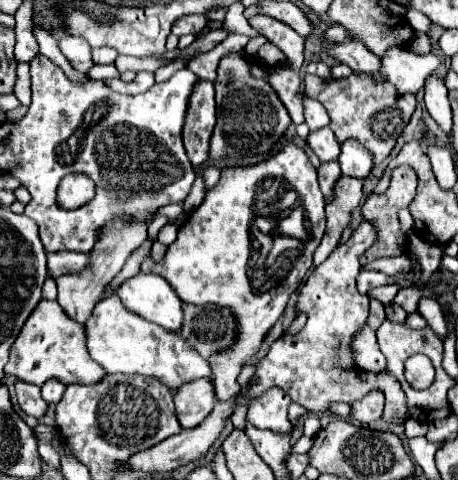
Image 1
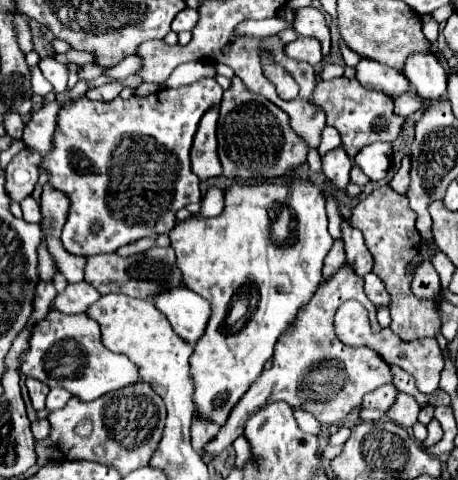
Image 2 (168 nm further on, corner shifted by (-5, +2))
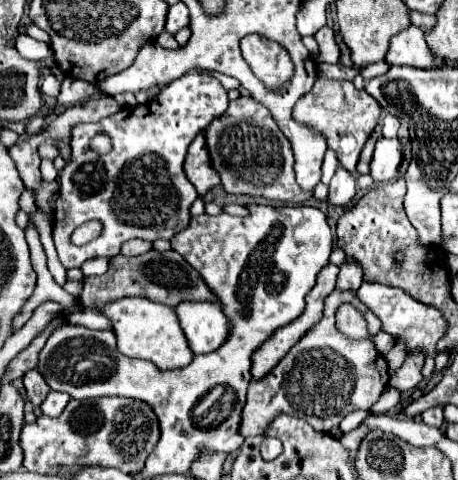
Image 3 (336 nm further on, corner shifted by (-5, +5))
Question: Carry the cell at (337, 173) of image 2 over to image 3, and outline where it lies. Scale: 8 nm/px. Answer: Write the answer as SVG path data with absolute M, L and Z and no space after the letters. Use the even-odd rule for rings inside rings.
M338 167L336 175L330 181L328 201L336 207L346 207L354 197L356 197L356 179L348 175L348 171Z

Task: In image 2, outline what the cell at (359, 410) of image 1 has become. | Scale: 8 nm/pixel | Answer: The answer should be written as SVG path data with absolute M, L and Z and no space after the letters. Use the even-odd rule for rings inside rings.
M384 384L364 396L362 406L364 408L378 408L378 410L388 410L390 404L394 402L396 396L396 386L394 384Z

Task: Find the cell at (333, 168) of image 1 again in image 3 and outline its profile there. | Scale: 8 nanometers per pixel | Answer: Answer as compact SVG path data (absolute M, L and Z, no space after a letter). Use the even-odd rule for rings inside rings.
M344 263L340 267L338 273L338 281L336 281L336 289L340 291L356 291L362 285L362 275L360 275L360 267L356 267L356 263Z

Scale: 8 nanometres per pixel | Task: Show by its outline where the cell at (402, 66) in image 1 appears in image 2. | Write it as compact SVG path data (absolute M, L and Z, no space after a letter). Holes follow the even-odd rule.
M408 90L408 92L402 92L396 100L394 100L394 110L396 110L396 114L400 114L400 116L410 116L410 114L414 114L416 110L420 110L424 104L422 104L422 100L420 100L420 96L418 96L418 92L416 90Z

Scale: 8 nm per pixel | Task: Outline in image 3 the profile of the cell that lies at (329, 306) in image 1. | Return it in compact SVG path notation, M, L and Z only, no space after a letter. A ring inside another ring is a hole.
M332 291L324 303L324 317L320 323L308 331L308 335L304 335L304 339L300 339L292 351L288 351L288 355L270 371L270 375L266 375L262 381L250 383L244 423L240 425L240 433L244 437L264 435L270 421L274 421L278 413L300 417L316 431L328 433L330 429L336 429L348 413L356 409L370 409L376 399L380 399L388 383L388 365L370 339L354 341L338 331L336 311L342 303L356 305L366 319L370 337L380 331L380 321L372 315L372 311L364 311L364 305L356 299L356 293L344 295L342 291Z

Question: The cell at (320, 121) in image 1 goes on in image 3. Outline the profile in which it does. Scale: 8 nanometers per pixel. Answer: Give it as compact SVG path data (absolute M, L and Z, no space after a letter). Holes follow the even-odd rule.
M326 151L324 163L322 163L322 183L324 183L324 185L330 183L330 179L332 179L336 167L338 167L338 159L336 159L336 155L332 155L332 151Z

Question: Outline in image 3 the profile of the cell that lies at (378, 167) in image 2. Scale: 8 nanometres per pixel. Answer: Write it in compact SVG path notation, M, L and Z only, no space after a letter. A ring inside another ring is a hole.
M380 137L374 149L374 157L370 163L370 175L374 181L388 181L398 175L402 163L402 147L398 139L386 139Z

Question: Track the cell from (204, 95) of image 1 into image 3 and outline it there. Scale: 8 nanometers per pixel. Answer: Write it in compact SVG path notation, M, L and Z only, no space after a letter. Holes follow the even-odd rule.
M200 133L188 147L186 155L186 167L184 167L188 179L196 187L196 193L204 197L208 191L220 185L220 177L216 171L212 171L212 163L208 163L208 151L204 149L204 135Z

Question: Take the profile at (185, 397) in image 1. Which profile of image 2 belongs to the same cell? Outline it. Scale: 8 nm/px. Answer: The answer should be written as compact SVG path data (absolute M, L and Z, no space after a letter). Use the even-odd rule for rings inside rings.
M198 414L192 418L192 446L204 458L204 462L210 462L210 458L202 452L202 448L208 440L212 440L216 436L216 430L220 430L220 426L216 422L202 420Z

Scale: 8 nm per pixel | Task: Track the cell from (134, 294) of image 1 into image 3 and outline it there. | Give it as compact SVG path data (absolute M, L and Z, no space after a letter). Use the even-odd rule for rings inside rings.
M180 303L176 307L182 331L196 355L212 353L226 343L232 325L222 313L220 305L214 303Z

